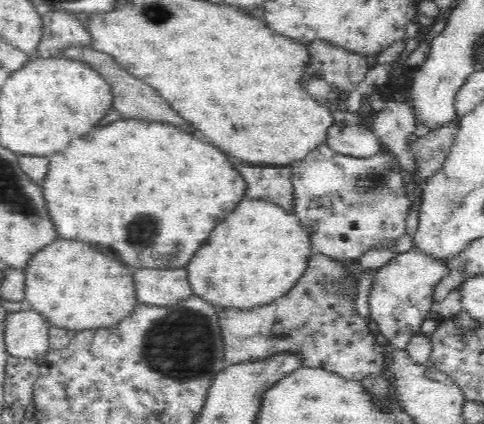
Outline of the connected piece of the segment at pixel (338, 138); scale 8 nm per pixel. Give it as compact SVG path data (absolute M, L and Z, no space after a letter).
M333 124L327 131L325 143L340 155L353 158L369 158L384 150L375 133L363 126Z

